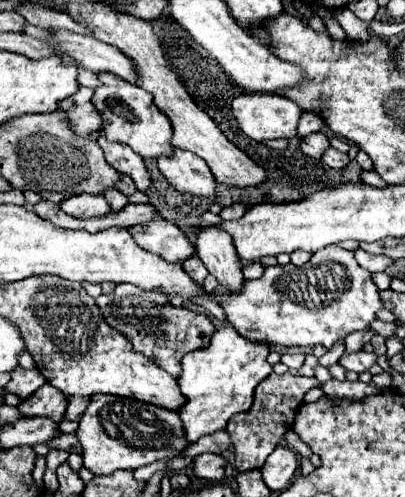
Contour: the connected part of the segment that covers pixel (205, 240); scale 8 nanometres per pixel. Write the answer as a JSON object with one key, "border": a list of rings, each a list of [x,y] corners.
{"border":[[[200,228],[196,240],[198,258],[228,294],[238,294],[244,286],[242,262],[232,238],[220,228]]]}

